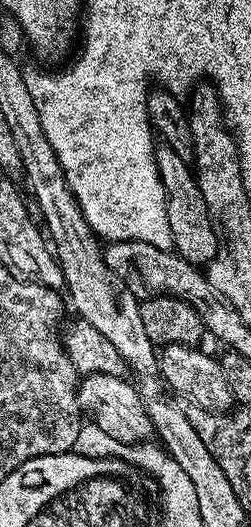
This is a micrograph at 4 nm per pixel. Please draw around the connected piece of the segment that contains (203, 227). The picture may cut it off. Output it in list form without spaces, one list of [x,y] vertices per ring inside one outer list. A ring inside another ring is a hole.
[[[166,145],[157,149],[154,165],[159,170],[163,190],[167,196],[168,233],[173,249],[192,264],[207,265],[216,254],[216,230],[212,227],[201,188],[198,182],[192,182],[196,177],[195,171],[187,159],[178,156]]]

